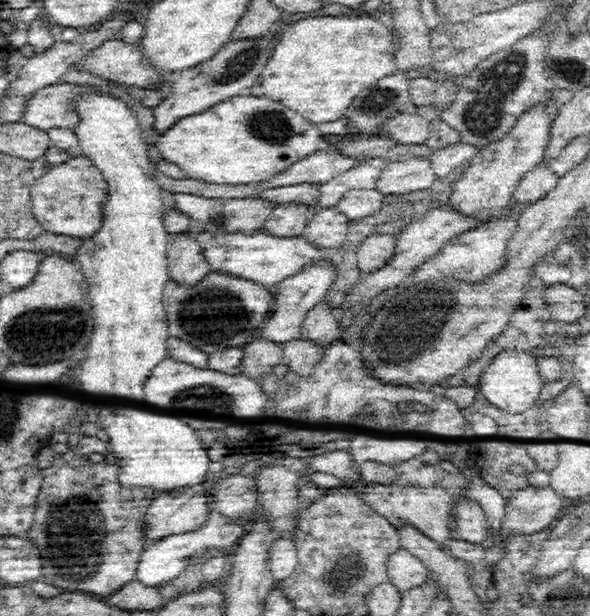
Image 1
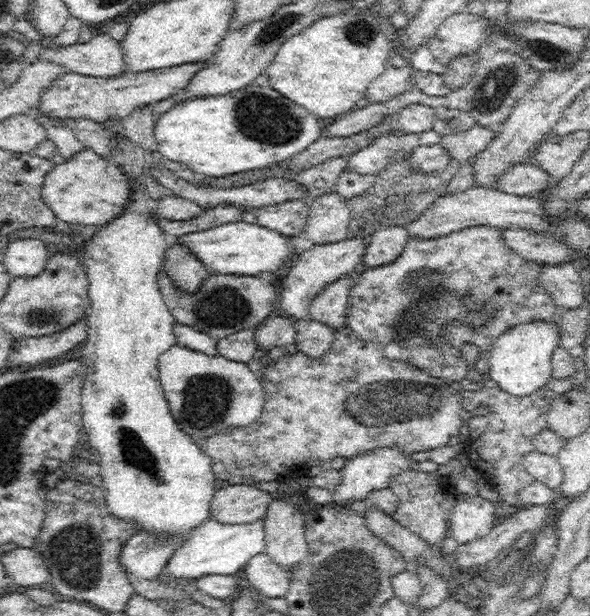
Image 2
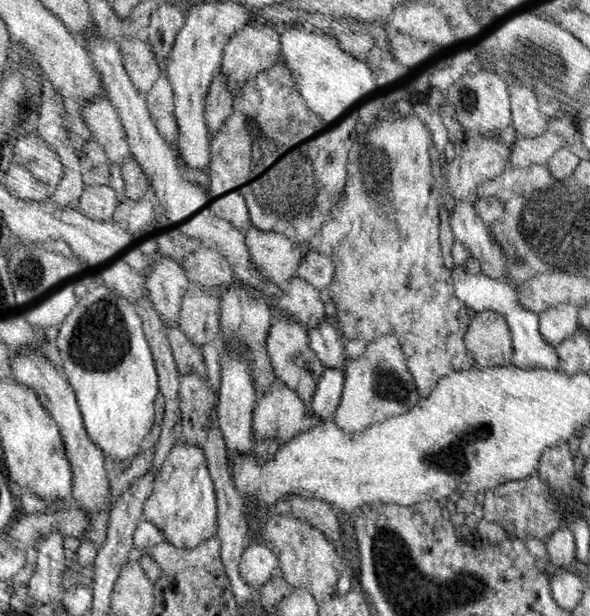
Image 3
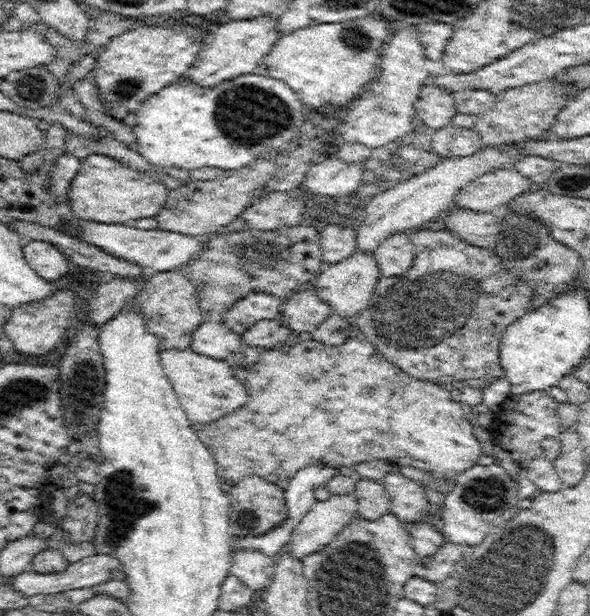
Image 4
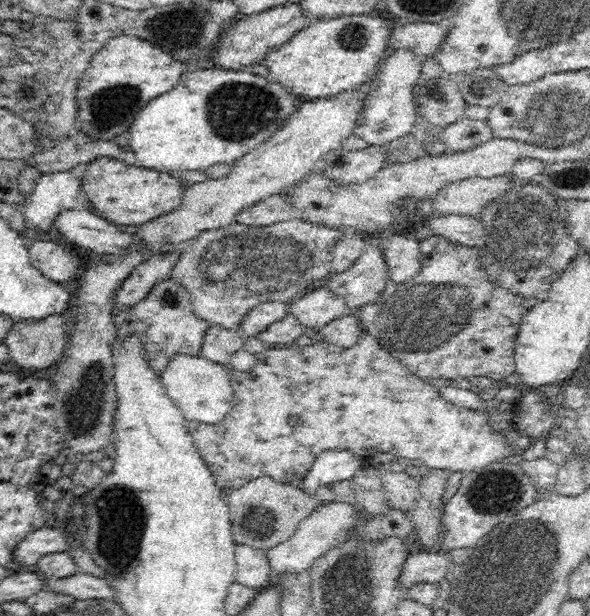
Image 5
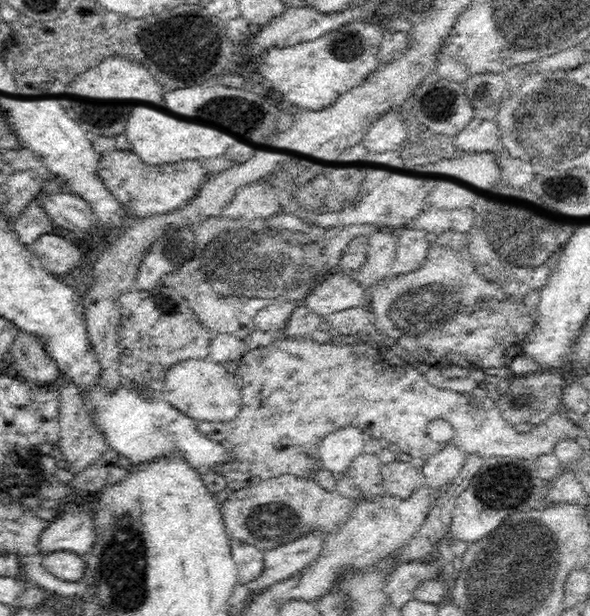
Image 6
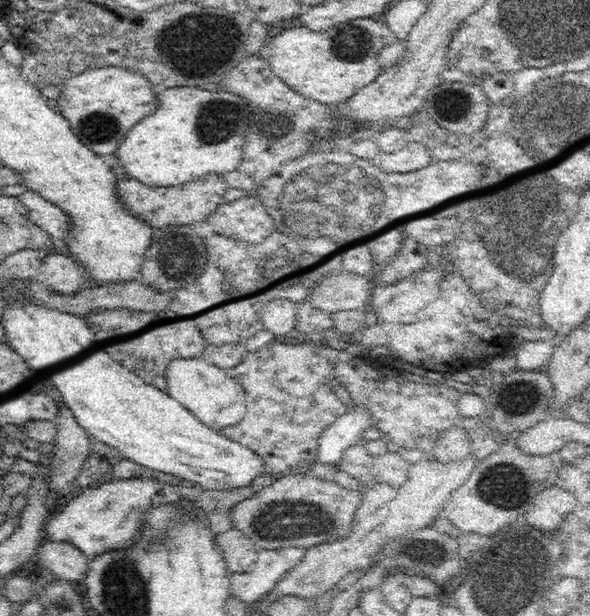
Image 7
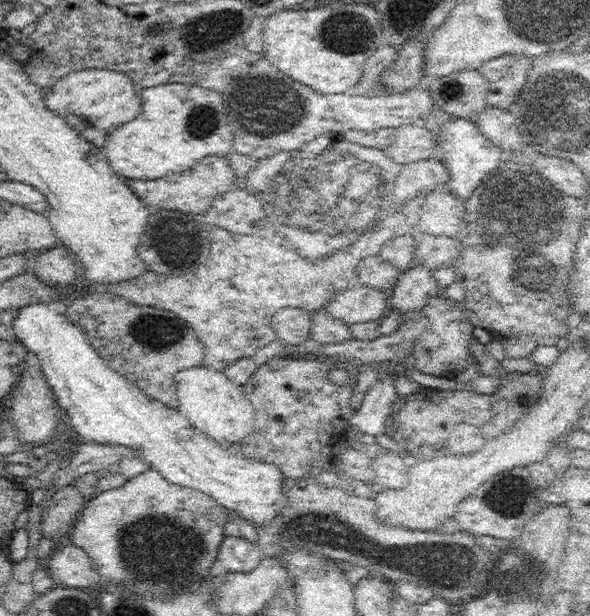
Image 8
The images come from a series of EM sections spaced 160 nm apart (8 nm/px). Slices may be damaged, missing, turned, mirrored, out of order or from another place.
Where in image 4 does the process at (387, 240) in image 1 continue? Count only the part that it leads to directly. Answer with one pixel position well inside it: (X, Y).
(395, 256)

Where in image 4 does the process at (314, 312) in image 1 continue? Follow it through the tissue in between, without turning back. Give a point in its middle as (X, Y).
(348, 286)

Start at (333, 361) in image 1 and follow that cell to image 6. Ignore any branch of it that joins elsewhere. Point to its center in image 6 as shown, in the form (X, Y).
(296, 393)

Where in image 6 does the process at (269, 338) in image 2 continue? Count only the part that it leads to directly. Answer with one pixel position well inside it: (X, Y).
(338, 294)

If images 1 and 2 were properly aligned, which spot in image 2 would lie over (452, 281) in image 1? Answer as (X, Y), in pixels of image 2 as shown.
(453, 269)

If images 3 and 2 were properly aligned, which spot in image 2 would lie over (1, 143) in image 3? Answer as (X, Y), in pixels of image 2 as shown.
(487, 17)

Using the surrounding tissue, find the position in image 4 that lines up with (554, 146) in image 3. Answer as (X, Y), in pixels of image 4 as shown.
(430, 581)

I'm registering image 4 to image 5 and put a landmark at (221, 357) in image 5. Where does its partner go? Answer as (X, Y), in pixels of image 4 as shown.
(221, 357)

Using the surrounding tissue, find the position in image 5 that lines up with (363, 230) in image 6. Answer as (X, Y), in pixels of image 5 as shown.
(361, 240)

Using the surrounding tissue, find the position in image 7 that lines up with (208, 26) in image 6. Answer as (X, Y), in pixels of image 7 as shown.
(214, 22)

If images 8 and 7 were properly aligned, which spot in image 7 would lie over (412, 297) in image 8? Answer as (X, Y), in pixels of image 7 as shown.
(407, 286)

